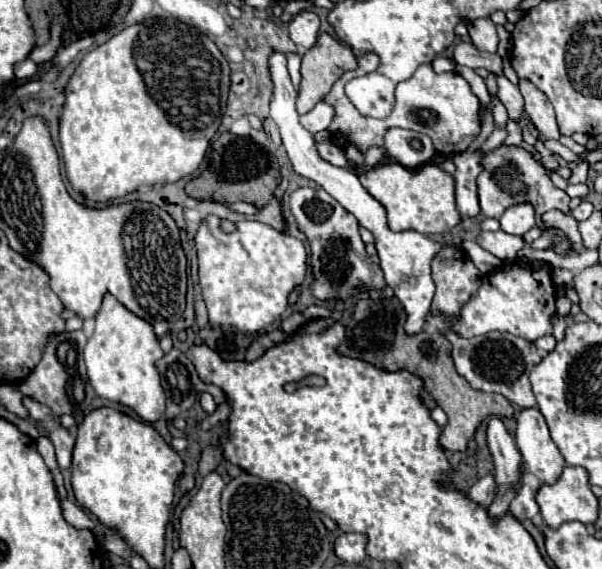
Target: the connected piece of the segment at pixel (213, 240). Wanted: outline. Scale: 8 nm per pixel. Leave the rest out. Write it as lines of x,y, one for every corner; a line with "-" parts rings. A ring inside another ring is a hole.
207,216
195,236
197,256
199,256
199,284
203,290
203,300
209,312
211,326
223,328
231,326
239,332
257,336
261,330
271,326
287,308
287,300
293,288
301,286
307,274
307,248
305,242
293,236
287,236
267,224
261,222
237,222
237,230
233,234
225,234
219,228
217,216

